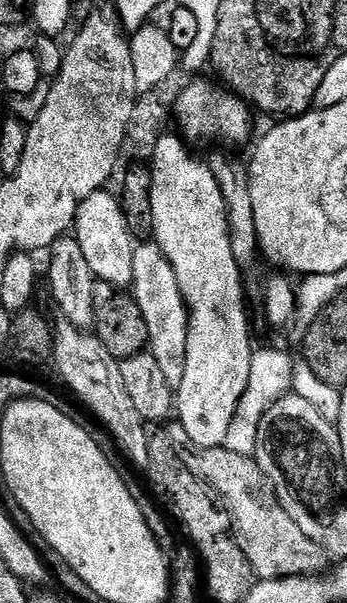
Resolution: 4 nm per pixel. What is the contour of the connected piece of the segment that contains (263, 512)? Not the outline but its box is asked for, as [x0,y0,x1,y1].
[207,447,329,581]

